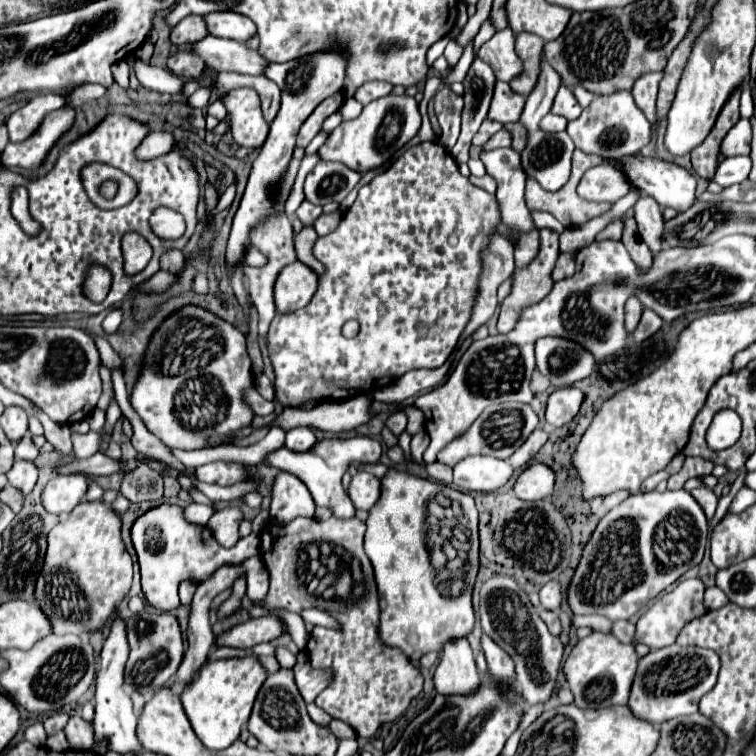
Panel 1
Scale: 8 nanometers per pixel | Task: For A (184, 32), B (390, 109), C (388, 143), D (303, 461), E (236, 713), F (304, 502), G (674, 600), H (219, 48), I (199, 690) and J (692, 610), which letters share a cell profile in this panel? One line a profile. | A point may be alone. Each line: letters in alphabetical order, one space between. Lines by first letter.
A
B C
D
E I
F
G J
H

